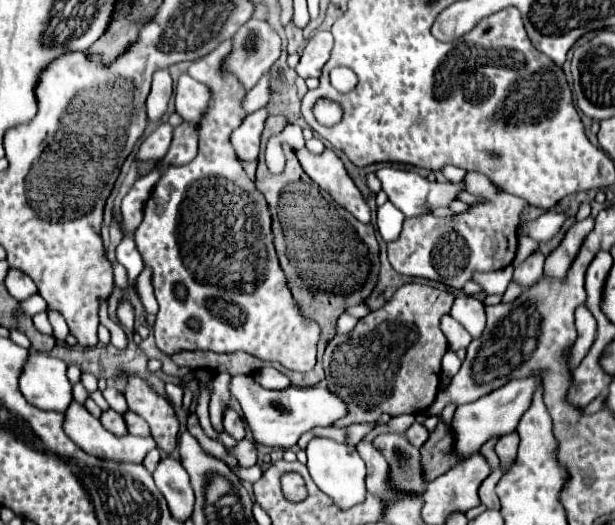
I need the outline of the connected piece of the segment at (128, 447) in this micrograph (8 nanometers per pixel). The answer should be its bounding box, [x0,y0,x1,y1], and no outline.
[64,402,156,464]

